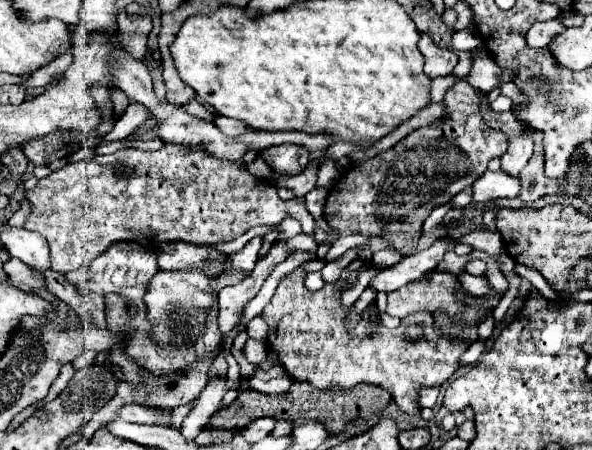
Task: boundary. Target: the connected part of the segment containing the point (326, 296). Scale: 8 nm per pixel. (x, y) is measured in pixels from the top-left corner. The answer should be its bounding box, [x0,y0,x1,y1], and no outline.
[262,266,468,416]

